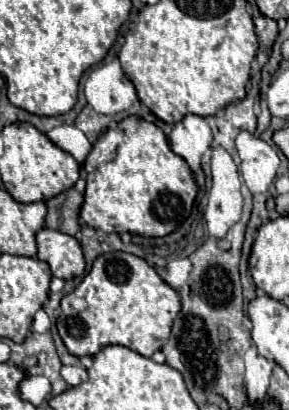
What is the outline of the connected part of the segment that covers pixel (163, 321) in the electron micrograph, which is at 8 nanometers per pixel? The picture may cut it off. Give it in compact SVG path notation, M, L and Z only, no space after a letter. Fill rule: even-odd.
M109 252L97 256L91 272L67 296L61 298L57 330L73 356L93 356L101 348L119 344L141 356L151 356L169 340L171 324L181 310L177 292L161 280L153 266L127 252ZM83 298L85 308L75 310L73 300Z

